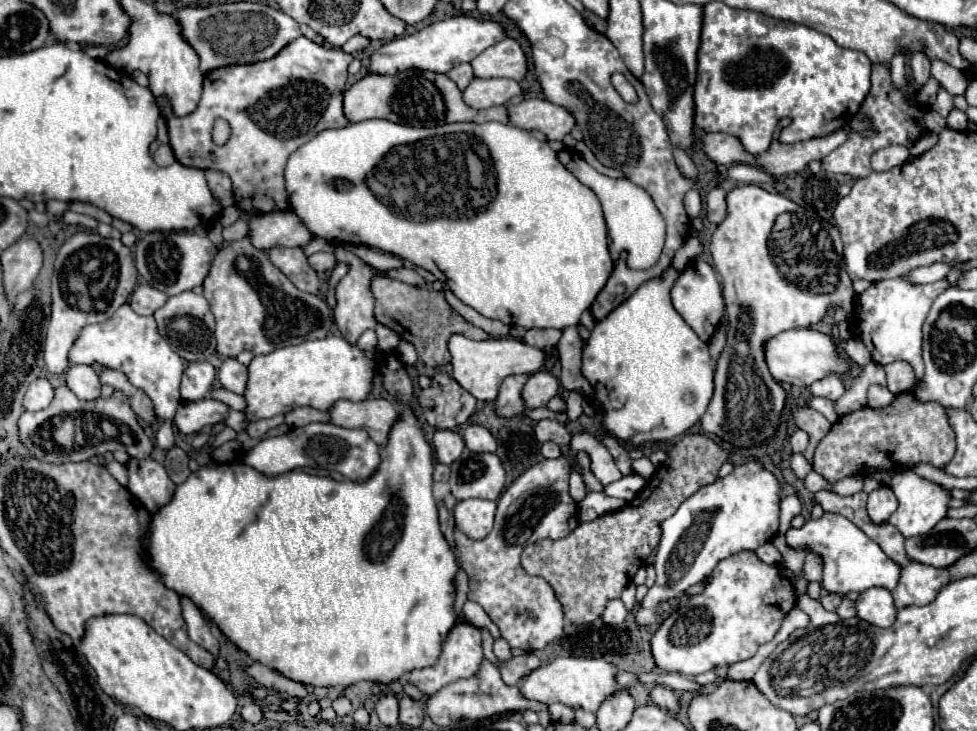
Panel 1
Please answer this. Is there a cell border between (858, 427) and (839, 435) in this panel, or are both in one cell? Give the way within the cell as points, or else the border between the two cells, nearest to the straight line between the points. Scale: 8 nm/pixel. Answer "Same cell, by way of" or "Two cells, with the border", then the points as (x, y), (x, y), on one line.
Same cell, by way of (842, 432)

